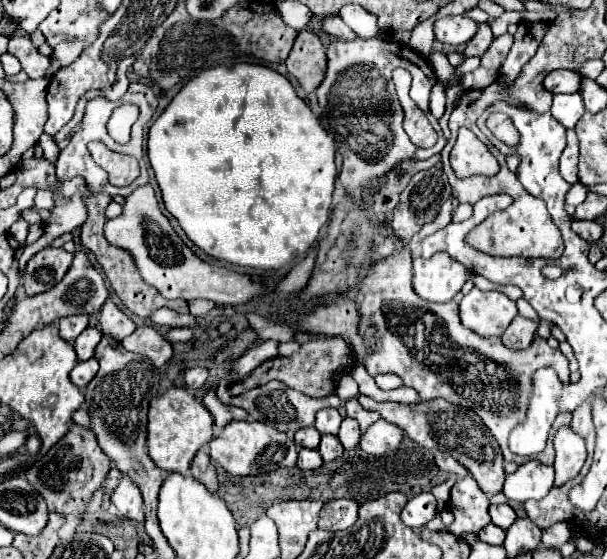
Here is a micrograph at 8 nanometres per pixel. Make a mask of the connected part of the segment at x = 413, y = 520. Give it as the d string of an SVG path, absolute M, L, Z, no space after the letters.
M421 493L417 497L411 497L405 509L401 511L401 519L411 529L423 529L431 519L437 515L437 499L433 493Z

